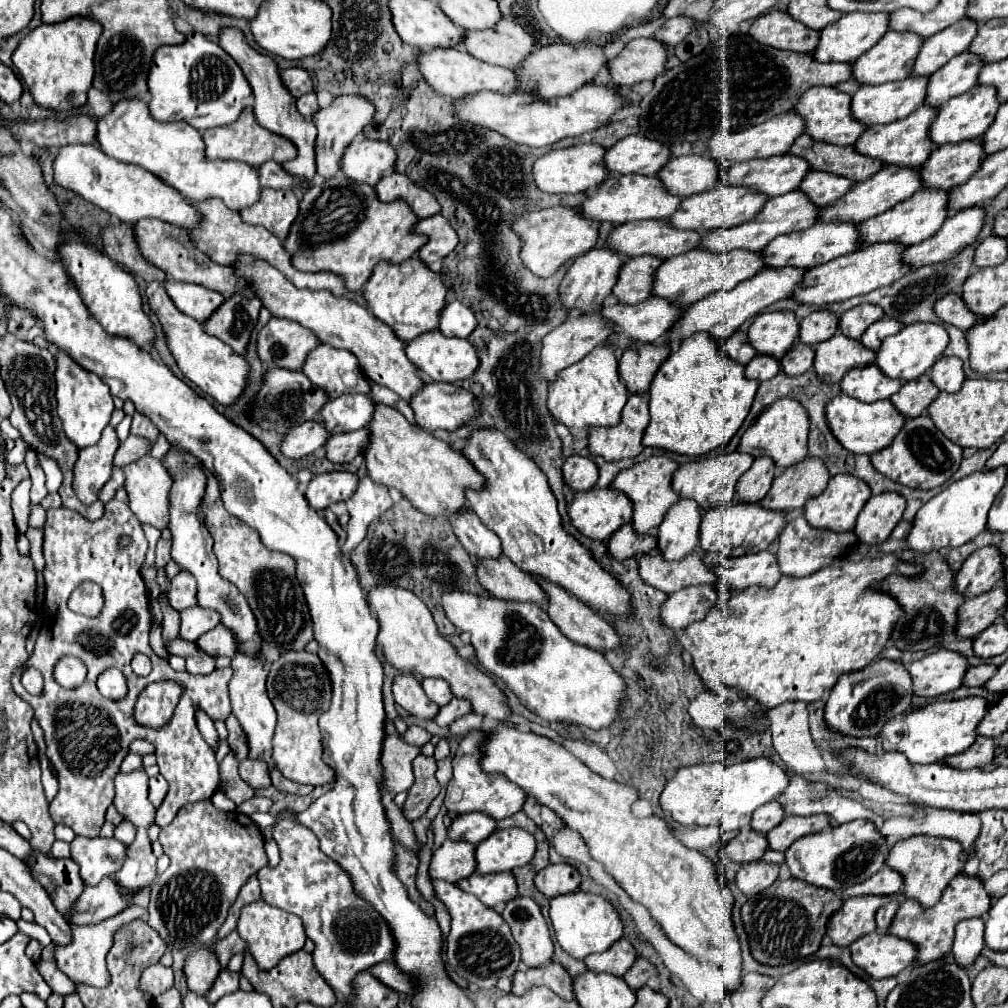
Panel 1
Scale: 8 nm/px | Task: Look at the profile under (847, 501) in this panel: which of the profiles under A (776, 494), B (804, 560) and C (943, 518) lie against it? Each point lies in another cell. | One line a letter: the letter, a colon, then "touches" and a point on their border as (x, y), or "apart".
A: touches (818, 494)
B: touches (825, 529)
C: apart

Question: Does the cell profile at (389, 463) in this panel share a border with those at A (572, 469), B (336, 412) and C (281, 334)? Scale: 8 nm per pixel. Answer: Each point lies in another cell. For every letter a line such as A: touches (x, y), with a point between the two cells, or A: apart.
A: apart
B: touches (371, 417)
C: apart

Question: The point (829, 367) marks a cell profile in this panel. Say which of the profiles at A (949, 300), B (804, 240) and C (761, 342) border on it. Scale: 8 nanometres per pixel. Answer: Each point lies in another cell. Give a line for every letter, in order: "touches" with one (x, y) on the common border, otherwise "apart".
A: apart
B: apart
C: apart

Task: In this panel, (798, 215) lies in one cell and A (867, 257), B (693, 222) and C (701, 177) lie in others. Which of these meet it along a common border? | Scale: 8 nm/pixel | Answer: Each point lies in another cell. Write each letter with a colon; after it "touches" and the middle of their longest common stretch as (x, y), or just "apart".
A: apart
B: touches (739, 223)
C: apart

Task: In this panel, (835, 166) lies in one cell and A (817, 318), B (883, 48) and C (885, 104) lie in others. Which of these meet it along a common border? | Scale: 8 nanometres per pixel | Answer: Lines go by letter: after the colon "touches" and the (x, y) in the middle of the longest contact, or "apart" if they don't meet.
A: apart
B: apart
C: apart

